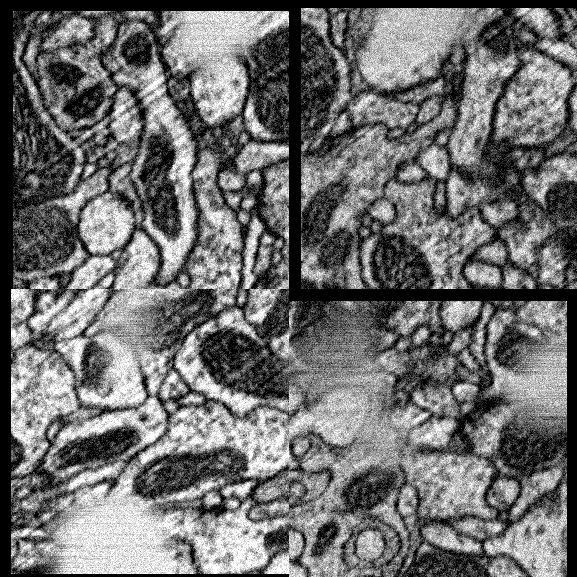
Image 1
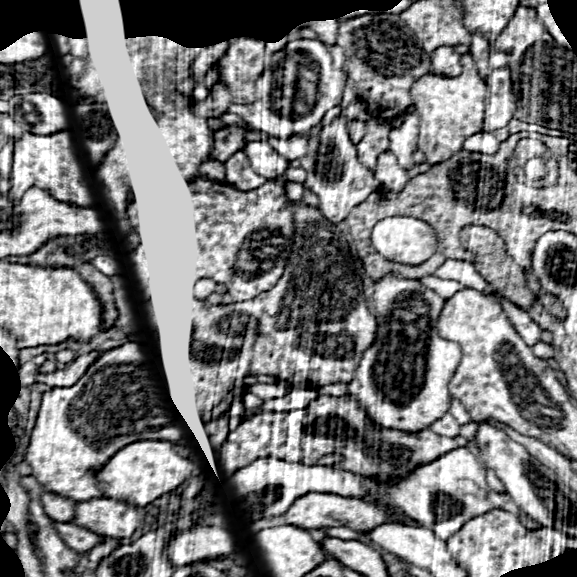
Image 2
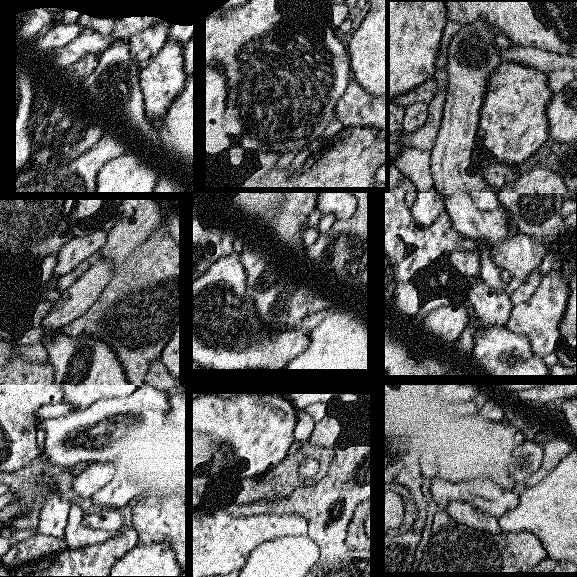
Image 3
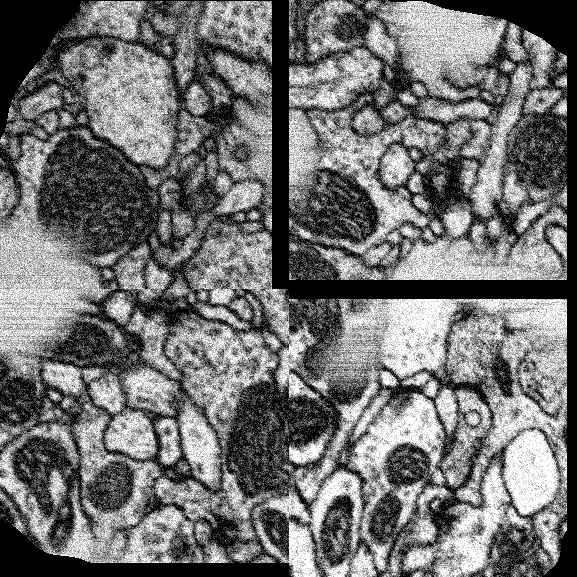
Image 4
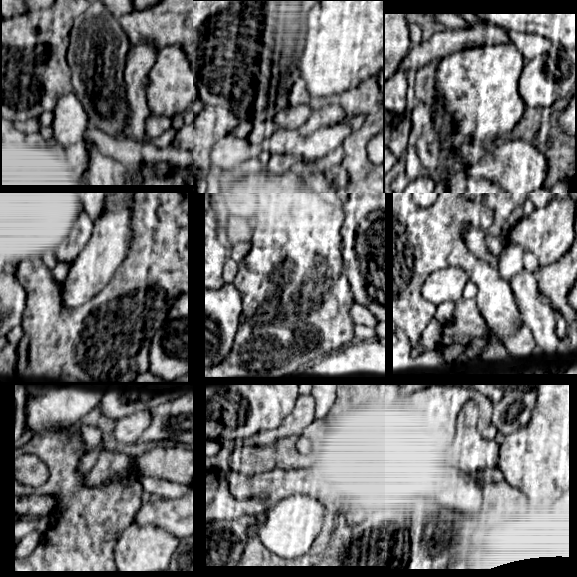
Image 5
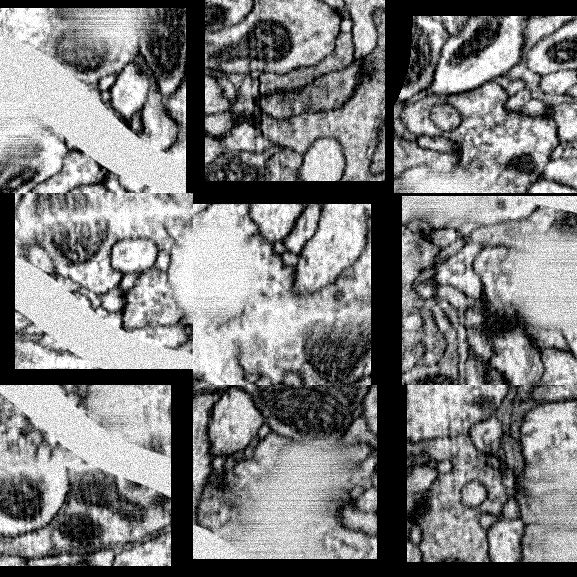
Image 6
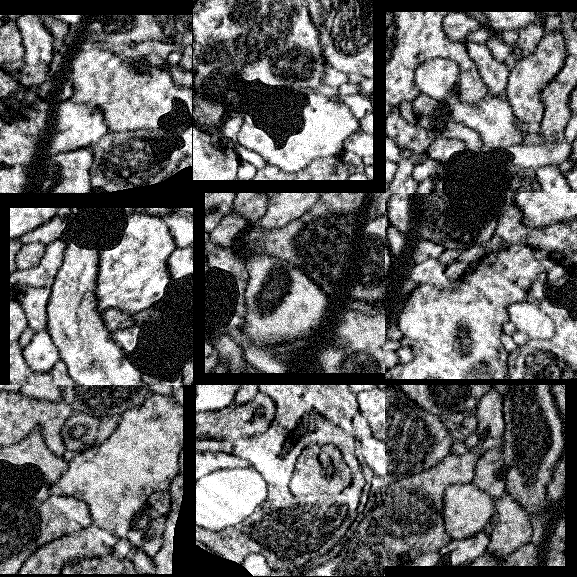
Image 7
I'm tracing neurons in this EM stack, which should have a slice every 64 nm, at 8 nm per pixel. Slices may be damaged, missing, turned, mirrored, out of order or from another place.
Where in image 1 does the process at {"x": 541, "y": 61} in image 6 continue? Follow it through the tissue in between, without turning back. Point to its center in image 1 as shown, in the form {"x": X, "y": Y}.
{"x": 115, "y": 436}

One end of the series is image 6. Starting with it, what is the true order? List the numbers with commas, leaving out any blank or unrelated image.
6, 5, 4, 7, 3, 1, 2

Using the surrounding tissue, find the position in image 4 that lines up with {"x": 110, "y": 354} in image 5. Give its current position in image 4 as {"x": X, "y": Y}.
{"x": 272, "y": 465}

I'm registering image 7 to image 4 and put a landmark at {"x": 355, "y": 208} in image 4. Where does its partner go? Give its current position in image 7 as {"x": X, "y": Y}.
{"x": 358, "y": 32}

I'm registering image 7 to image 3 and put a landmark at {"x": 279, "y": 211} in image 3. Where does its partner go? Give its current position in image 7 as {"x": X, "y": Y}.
{"x": 479, "y": 314}

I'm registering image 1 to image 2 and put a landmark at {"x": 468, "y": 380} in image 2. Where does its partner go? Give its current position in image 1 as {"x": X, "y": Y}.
{"x": 209, "y": 423}

